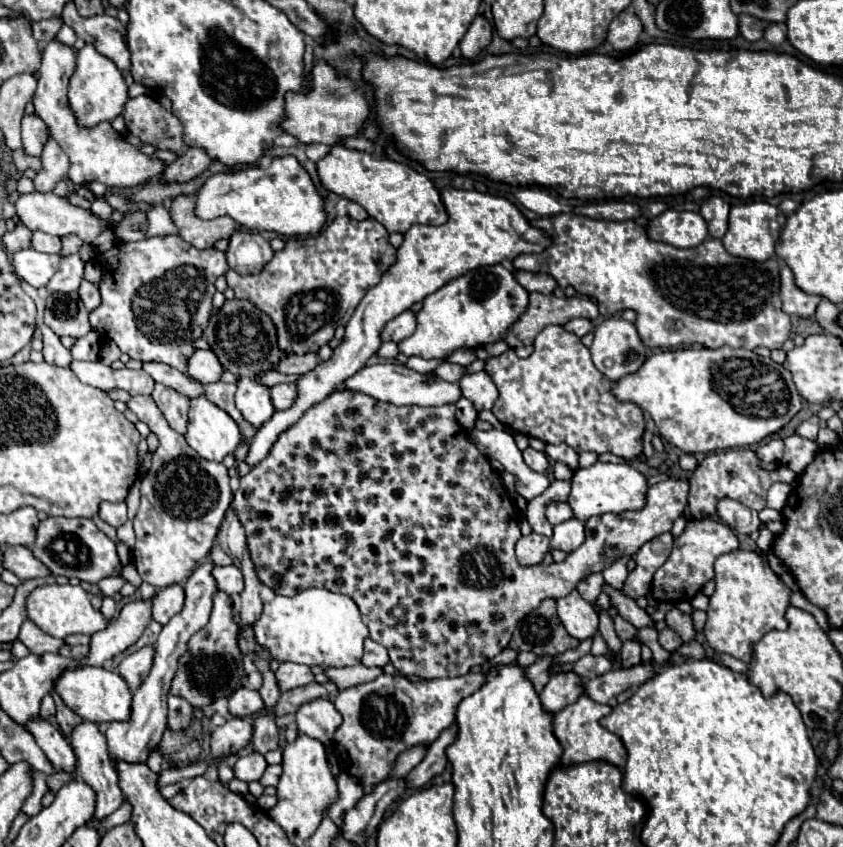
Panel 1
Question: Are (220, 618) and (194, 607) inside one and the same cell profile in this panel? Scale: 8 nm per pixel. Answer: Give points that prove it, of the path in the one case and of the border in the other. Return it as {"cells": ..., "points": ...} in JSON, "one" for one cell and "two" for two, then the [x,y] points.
{"cells":"two","points":[[180,661],[181,656],[186,652],[189,640],[199,630],[205,628],[206,623],[209,623],[213,598],[214,595],[217,595],[218,591]]}

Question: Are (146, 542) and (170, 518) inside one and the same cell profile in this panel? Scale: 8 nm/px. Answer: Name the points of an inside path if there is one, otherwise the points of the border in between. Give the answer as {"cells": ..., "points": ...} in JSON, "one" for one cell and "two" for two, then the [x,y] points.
{"cells":"one","points":[[164,539]]}

